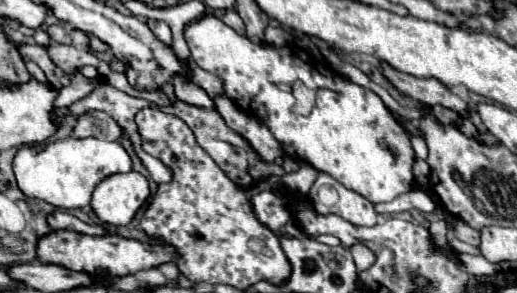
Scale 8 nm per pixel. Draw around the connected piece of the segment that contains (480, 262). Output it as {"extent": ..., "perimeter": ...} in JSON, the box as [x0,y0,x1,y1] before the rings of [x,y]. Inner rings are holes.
{"extent":[458,254,500,276],"perimeter":[[[458,254],[458,264],[462,266],[462,270],[466,270],[468,274],[474,276],[494,276],[500,266],[488,262],[484,256],[470,256],[470,254]]]}

